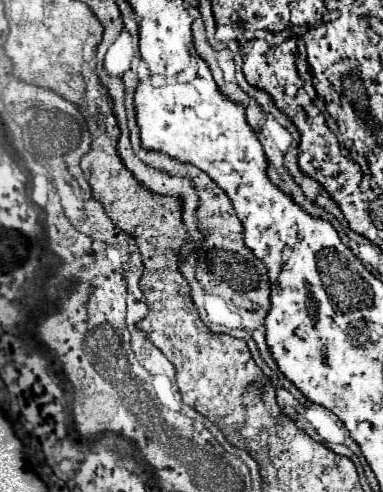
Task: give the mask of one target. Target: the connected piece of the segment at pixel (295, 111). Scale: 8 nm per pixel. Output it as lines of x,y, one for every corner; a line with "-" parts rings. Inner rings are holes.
262,39
260,51
250,51
248,61
244,65
244,77
250,85
266,91
272,99
274,105
286,113
286,117
296,125
300,133
300,171
312,179
316,179
326,193
333,198
337,204
340,201
346,201
346,193
358,193
360,191
360,167
344,157
340,153
340,145
334,137
334,133
324,125
322,113
312,105
310,97
300,89
300,79
296,71
296,41
284,41
280,47
271,47

